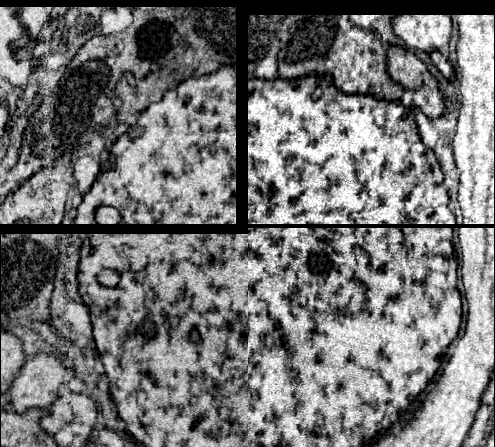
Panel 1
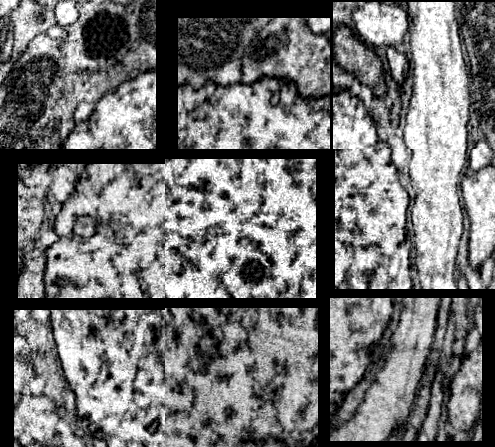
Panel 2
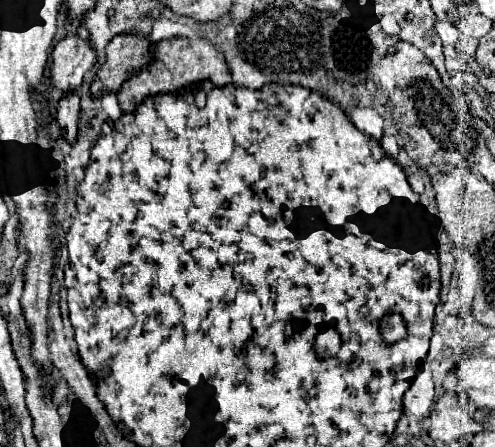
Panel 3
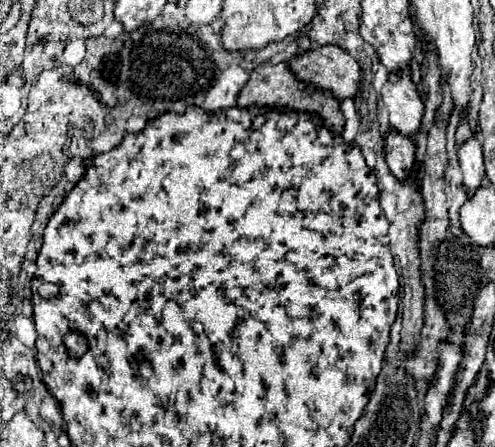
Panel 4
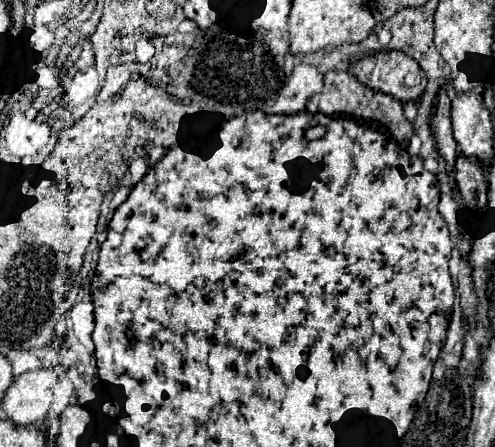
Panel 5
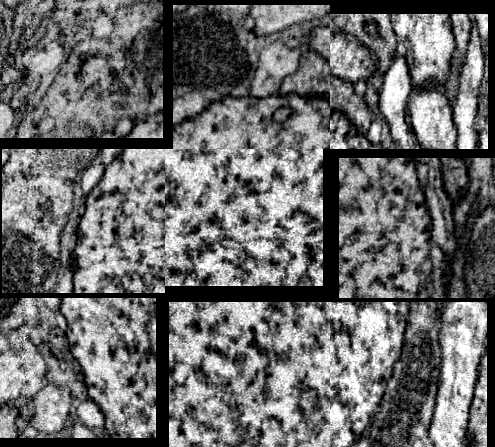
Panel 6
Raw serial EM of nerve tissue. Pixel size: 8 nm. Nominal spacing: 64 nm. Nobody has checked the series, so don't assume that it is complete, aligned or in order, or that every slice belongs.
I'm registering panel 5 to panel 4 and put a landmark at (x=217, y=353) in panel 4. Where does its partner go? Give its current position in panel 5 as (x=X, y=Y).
(x=271, y=355)

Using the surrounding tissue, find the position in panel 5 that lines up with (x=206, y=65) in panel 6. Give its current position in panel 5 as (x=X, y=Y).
(x=235, y=81)

